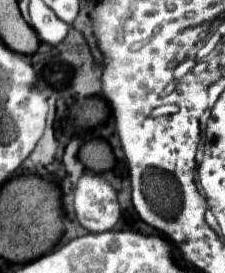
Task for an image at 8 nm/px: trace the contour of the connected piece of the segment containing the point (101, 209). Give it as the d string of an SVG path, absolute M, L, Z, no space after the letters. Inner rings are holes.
M85 171L75 189L77 221L87 231L109 231L121 217L115 189L103 175Z

